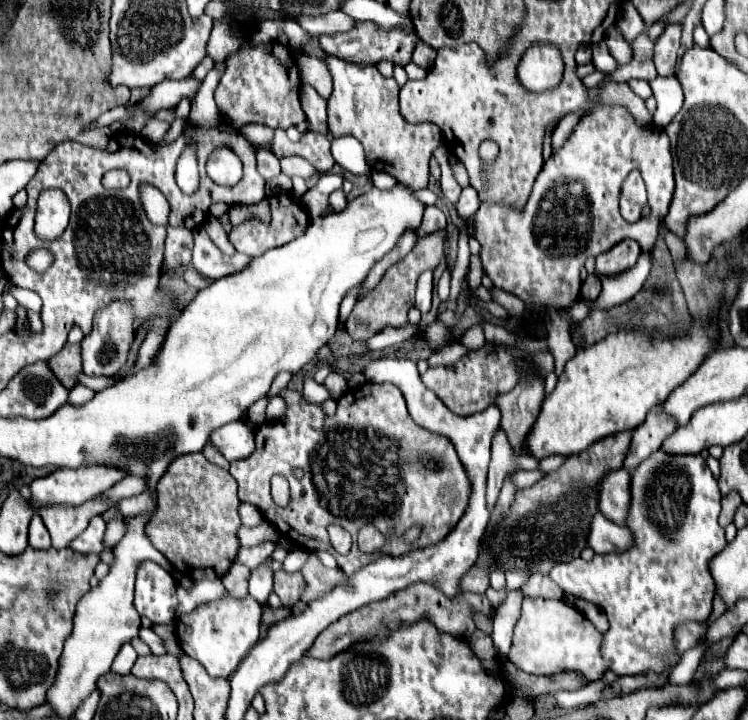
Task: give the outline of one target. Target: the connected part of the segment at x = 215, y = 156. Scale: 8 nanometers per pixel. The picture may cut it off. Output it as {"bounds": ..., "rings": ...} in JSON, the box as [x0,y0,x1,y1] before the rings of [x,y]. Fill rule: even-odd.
{"bounds":[206,147,242,185],"rings":[[[222,147],[210,155],[206,173],[218,185],[236,185],[242,179],[242,163],[230,149]]]}

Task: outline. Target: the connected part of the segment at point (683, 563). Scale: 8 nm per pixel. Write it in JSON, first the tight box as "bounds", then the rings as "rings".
{"bounds":[550,451,726,675],"rings":[[[656,451],[652,457],[648,457],[646,461],[640,463],[640,467],[634,471],[632,475],[632,505],[630,505],[630,517],[628,517],[628,527],[632,529],[632,533],[636,535],[636,543],[634,549],[628,549],[624,553],[610,553],[610,555],[596,555],[592,561],[582,563],[582,559],[572,559],[570,563],[558,563],[554,565],[554,569],[550,571],[550,579],[554,583],[558,583],[566,595],[576,595],[582,597],[594,605],[598,605],[608,621],[610,621],[610,629],[604,633],[602,637],[602,657],[610,663],[610,669],[618,675],[638,675],[638,673],[648,673],[648,671],[656,671],[662,673],[666,669],[672,669],[680,659],[674,653],[672,647],[672,631],[676,627],[676,623],[684,623],[684,621],[706,621],[710,611],[712,611],[712,597],[714,597],[714,581],[708,573],[708,561],[720,553],[726,547],[726,537],[724,537],[724,527],[720,527],[718,523],[718,515],[720,515],[720,489],[716,479],[712,477],[710,469],[704,467],[706,461],[700,455],[666,455],[664,451]]]}

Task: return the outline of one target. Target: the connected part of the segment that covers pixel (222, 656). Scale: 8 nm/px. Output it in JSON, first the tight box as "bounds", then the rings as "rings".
{"bounds":[176,595,264,677],"rings":[[[226,595],[226,599],[218,599],[218,603],[204,603],[202,607],[196,607],[194,611],[190,611],[190,615],[184,615],[176,623],[182,651],[188,657],[200,661],[212,677],[230,677],[260,637],[262,607],[264,605],[250,595],[242,599]]]}

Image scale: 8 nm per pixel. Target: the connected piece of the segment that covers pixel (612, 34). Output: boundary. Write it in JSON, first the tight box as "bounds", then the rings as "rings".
{"bounds":[606,25,632,65],"rings":[[[614,25],[614,27],[608,29],[606,35],[608,35],[606,45],[608,45],[610,53],[614,55],[614,59],[616,59],[620,65],[628,63],[628,61],[632,59],[632,49],[630,49],[630,45],[626,43],[626,39],[622,39],[622,31],[618,31],[618,27]]]}

